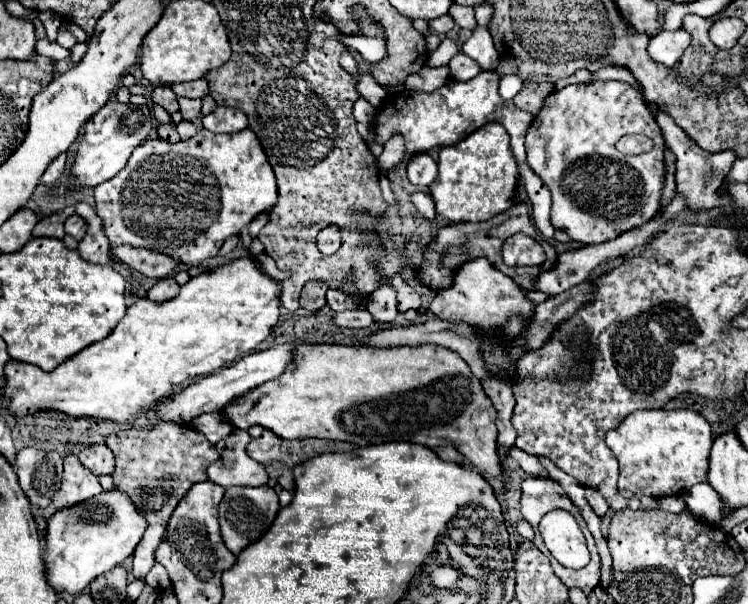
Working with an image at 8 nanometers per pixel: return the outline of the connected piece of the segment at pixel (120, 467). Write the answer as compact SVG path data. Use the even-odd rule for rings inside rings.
M154 404L138 416L132 428L106 438L106 446L116 456L116 470L112 474L114 486L122 488L122 492L134 500L138 512L142 512L148 522L148 528L134 552L134 578L144 578L154 566L154 552L158 544L162 544L162 536L174 508L196 482L208 480L206 468L218 460L214 444L210 444L202 432L188 424L158 420L158 408L160 406Z

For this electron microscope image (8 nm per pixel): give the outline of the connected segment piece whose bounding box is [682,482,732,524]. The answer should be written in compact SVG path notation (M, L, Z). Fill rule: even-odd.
M708 482L694 484L694 488L688 488L682 498L694 514L706 518L712 524L720 524L724 518L732 516L732 512L722 510L722 498L718 492L714 492L714 488L710 488Z

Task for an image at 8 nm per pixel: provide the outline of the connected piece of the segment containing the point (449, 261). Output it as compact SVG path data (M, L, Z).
M518 202L514 204L510 210L506 210L504 214L498 214L486 222L460 222L460 224L452 224L452 226L446 226L442 230L438 230L434 242L430 242L428 246L420 246L420 244L414 244L414 242L406 242L404 250L406 250L406 256L408 256L408 264L412 268L416 268L416 276L430 288L438 290L438 288L446 288L450 286L450 280L454 276L454 268L456 264L460 262L466 262L470 258L486 258L490 260L500 272L508 274L518 286L522 286L522 290L534 290L532 286L532 280L536 278L536 274L528 274L528 268L510 268L502 262L502 242L506 236L512 236L516 232L526 232L528 236L536 238L538 242L544 242L544 236L538 232L538 228L534 228L534 224L530 222L530 216L528 216L528 206L524 202Z

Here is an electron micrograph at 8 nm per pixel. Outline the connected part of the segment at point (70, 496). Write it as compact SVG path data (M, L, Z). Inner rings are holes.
M66 456L60 492L54 496L52 504L44 510L44 516L50 518L56 510L88 500L90 496L96 496L100 492L102 492L102 486L98 478L88 468L84 468L76 456Z

